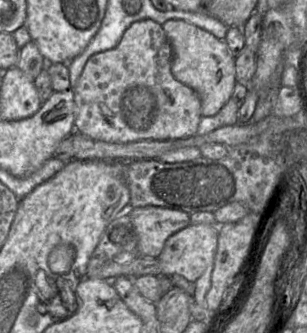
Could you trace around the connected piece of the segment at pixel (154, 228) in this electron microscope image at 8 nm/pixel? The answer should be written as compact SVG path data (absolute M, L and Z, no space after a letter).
M130 207L128 210L138 239L139 256L157 258L166 240L189 226L190 214L165 207Z

